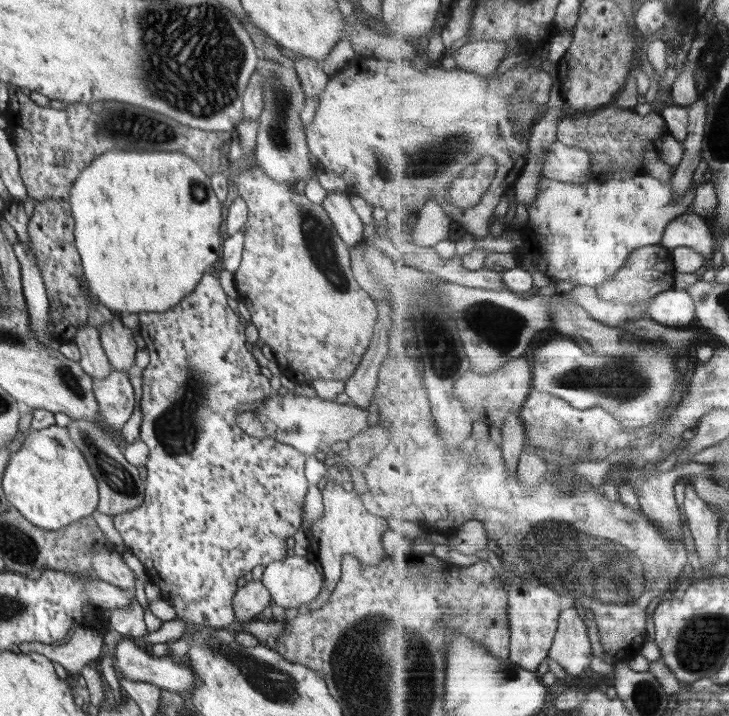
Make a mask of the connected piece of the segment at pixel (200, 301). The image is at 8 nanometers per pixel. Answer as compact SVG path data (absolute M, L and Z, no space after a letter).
M212 271L206 272L200 279L200 283L196 285L196 289L166 312L139 313L139 326L142 338L150 352L150 363L142 371L140 401L142 423L138 438L147 444L150 450L146 463L148 475L146 482L144 481L144 502L130 512L112 516L114 526L121 534L124 544L145 566L150 582L160 588L162 598L175 608L178 619L184 619L190 624L207 624L214 628L225 628L235 619L233 598L238 589L236 582L242 578L242 574L254 570L256 566L265 567L271 562L286 558L288 555L286 539L292 538L303 527L302 507L305 506L305 497L310 485L305 475L307 456L294 446L290 446L290 440L286 443L273 441L273 439L262 441L250 436L240 428L237 416L244 413L244 410L250 410L250 404L261 402L267 396L271 396L275 392L276 384L275 381L269 380L260 373L261 367L252 353L248 352L244 321L238 312L228 305L228 296L222 289L219 278Z

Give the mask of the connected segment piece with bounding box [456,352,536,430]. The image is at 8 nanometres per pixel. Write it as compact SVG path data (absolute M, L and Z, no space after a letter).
M533 352L530 356L504 364L502 368L490 374L470 369L462 378L457 380L457 396L465 402L476 422L484 420L489 426L495 426L502 430L509 416L523 410L530 395L536 389L535 364L532 357Z

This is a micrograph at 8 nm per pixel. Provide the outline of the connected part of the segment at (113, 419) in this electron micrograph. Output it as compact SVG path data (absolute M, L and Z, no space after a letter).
M114 369L102 380L93 378L94 396L100 407L100 416L104 424L120 431L130 420L134 412L134 389L127 373Z

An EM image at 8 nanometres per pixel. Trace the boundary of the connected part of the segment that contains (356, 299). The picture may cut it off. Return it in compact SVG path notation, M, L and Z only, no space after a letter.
M252 159L246 166L239 168L234 177L237 188L236 196L245 200L248 205L248 219L244 226L244 249L242 250L242 259L239 267L234 273L234 284L238 290L238 299L250 311L252 324L259 330L259 343L268 344L272 348L274 360L278 363L278 368L284 375L287 375L294 381L304 384L311 384L313 380L344 380L347 381L353 374L366 354L366 348L370 347L372 342L372 334L374 332L374 324L376 318L382 314L382 306L374 304L374 300L366 294L366 292L356 283L353 278L351 262L350 262L350 248L340 240L340 236L336 234L332 226L330 218L321 204L312 203L306 195L294 193L290 191L294 189L292 182L276 182L272 180L267 172L259 166Z

